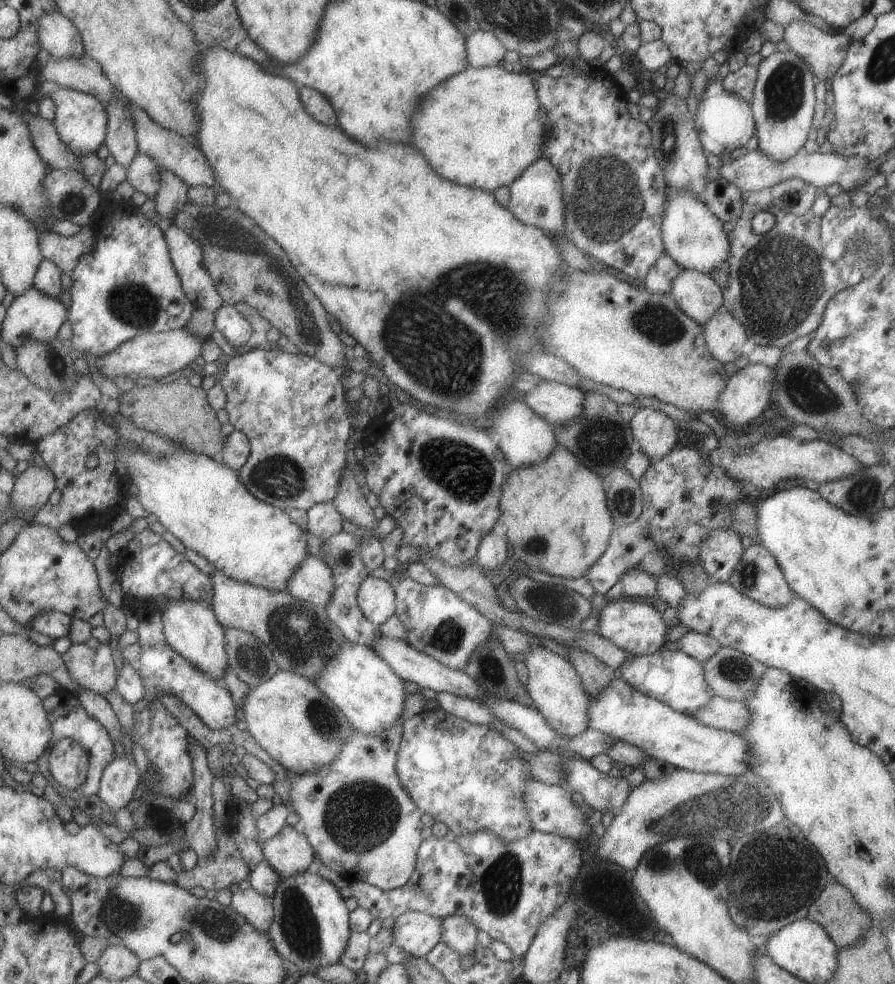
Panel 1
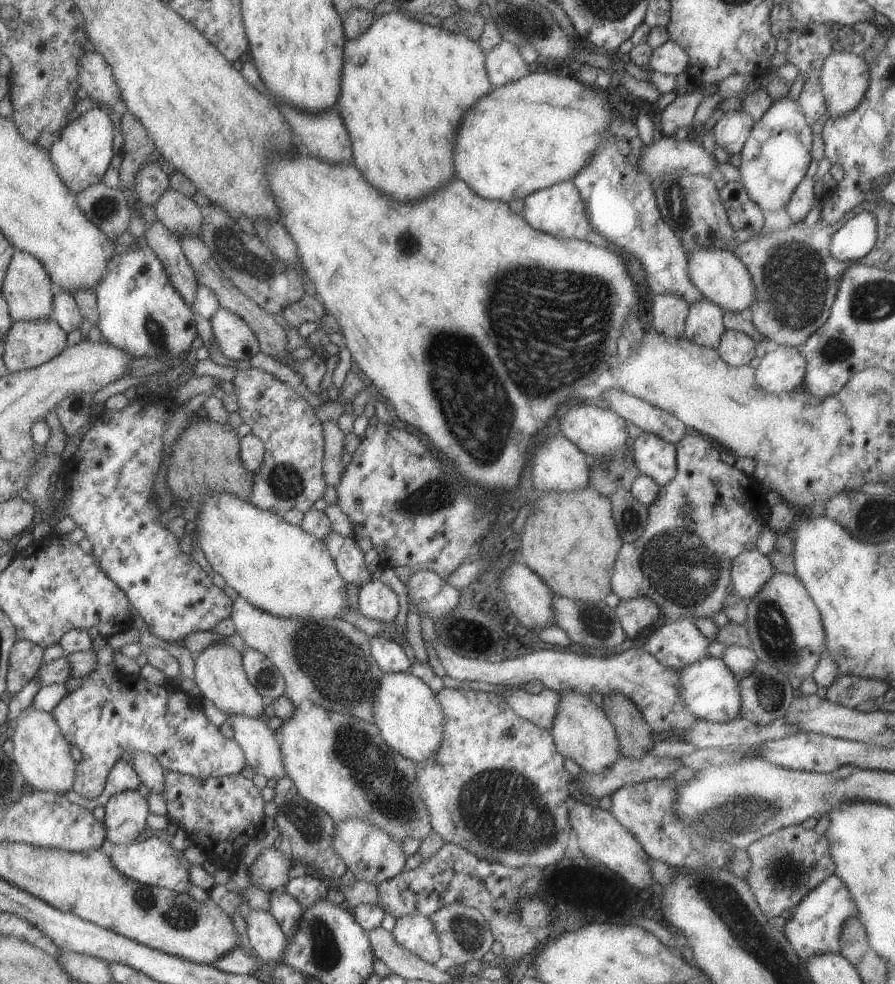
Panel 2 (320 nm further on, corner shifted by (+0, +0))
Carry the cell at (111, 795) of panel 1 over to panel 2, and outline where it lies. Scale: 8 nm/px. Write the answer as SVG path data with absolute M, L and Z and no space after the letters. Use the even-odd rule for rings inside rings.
M123 791L109 797L104 804L105 838L115 844L129 846L139 840L145 828L147 801L137 791Z

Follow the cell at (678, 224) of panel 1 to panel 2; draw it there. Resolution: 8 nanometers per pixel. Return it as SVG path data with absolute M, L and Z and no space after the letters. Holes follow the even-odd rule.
M696 249L687 255L689 280L699 289L703 298L721 307L723 312L739 312L747 316L749 305L754 300L754 286L743 263L731 251L719 249Z

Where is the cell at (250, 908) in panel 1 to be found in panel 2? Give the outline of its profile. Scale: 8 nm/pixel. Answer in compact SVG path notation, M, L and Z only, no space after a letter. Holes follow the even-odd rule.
M251 909L244 919L249 950L263 963L283 963L288 938L269 911Z

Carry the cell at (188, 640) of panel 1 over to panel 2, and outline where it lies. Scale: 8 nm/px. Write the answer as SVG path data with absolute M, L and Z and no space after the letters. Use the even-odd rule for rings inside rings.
M217 643L198 654L194 659L193 681L201 694L200 699L210 700L227 715L245 715L254 719L265 717L265 700L247 680L241 655L230 646Z

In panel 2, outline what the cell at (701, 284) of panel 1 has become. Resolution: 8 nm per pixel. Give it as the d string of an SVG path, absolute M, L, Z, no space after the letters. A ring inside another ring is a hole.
M701 298L688 307L683 338L693 344L716 350L720 336L725 331L721 323L724 312L720 306Z

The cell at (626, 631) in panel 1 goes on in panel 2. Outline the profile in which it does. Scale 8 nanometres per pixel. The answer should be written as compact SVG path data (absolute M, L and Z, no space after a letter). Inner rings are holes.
M681 619L665 622L664 625L655 628L645 640L643 649L652 654L663 666L671 667L676 671L685 668L692 662L701 660L707 656L706 646L709 644L701 632L695 627L694 619Z

